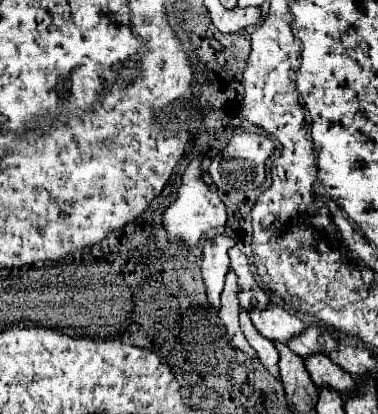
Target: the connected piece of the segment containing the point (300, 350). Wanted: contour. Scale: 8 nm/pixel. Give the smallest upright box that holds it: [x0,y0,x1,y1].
[287,327,339,359]

